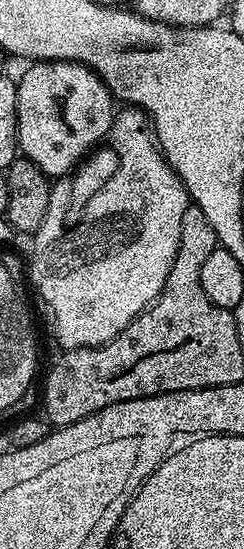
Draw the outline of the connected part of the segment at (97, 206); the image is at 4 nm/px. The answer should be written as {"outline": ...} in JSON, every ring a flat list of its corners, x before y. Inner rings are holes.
{"outline":[[135,107,121,109,124,110,121,113,119,110,112,118,110,134,110,148,118,159,118,172,112,186,91,201,82,223,74,230,62,229,66,216,64,204,53,203,46,207,46,219,31,238,32,262,28,265,28,273,52,316,52,333,64,351,93,349,110,343,160,296,178,255,182,215,186,215,190,198,156,142,148,114]]}

